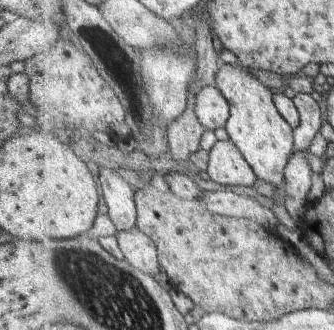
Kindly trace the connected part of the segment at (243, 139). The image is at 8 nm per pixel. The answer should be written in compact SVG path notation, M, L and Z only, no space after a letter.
M223 63L216 75L216 85L230 104L230 117L225 126L229 140L241 150L259 179L273 187L283 187L288 162L294 153L294 128L277 110L275 91L259 82L242 63Z

